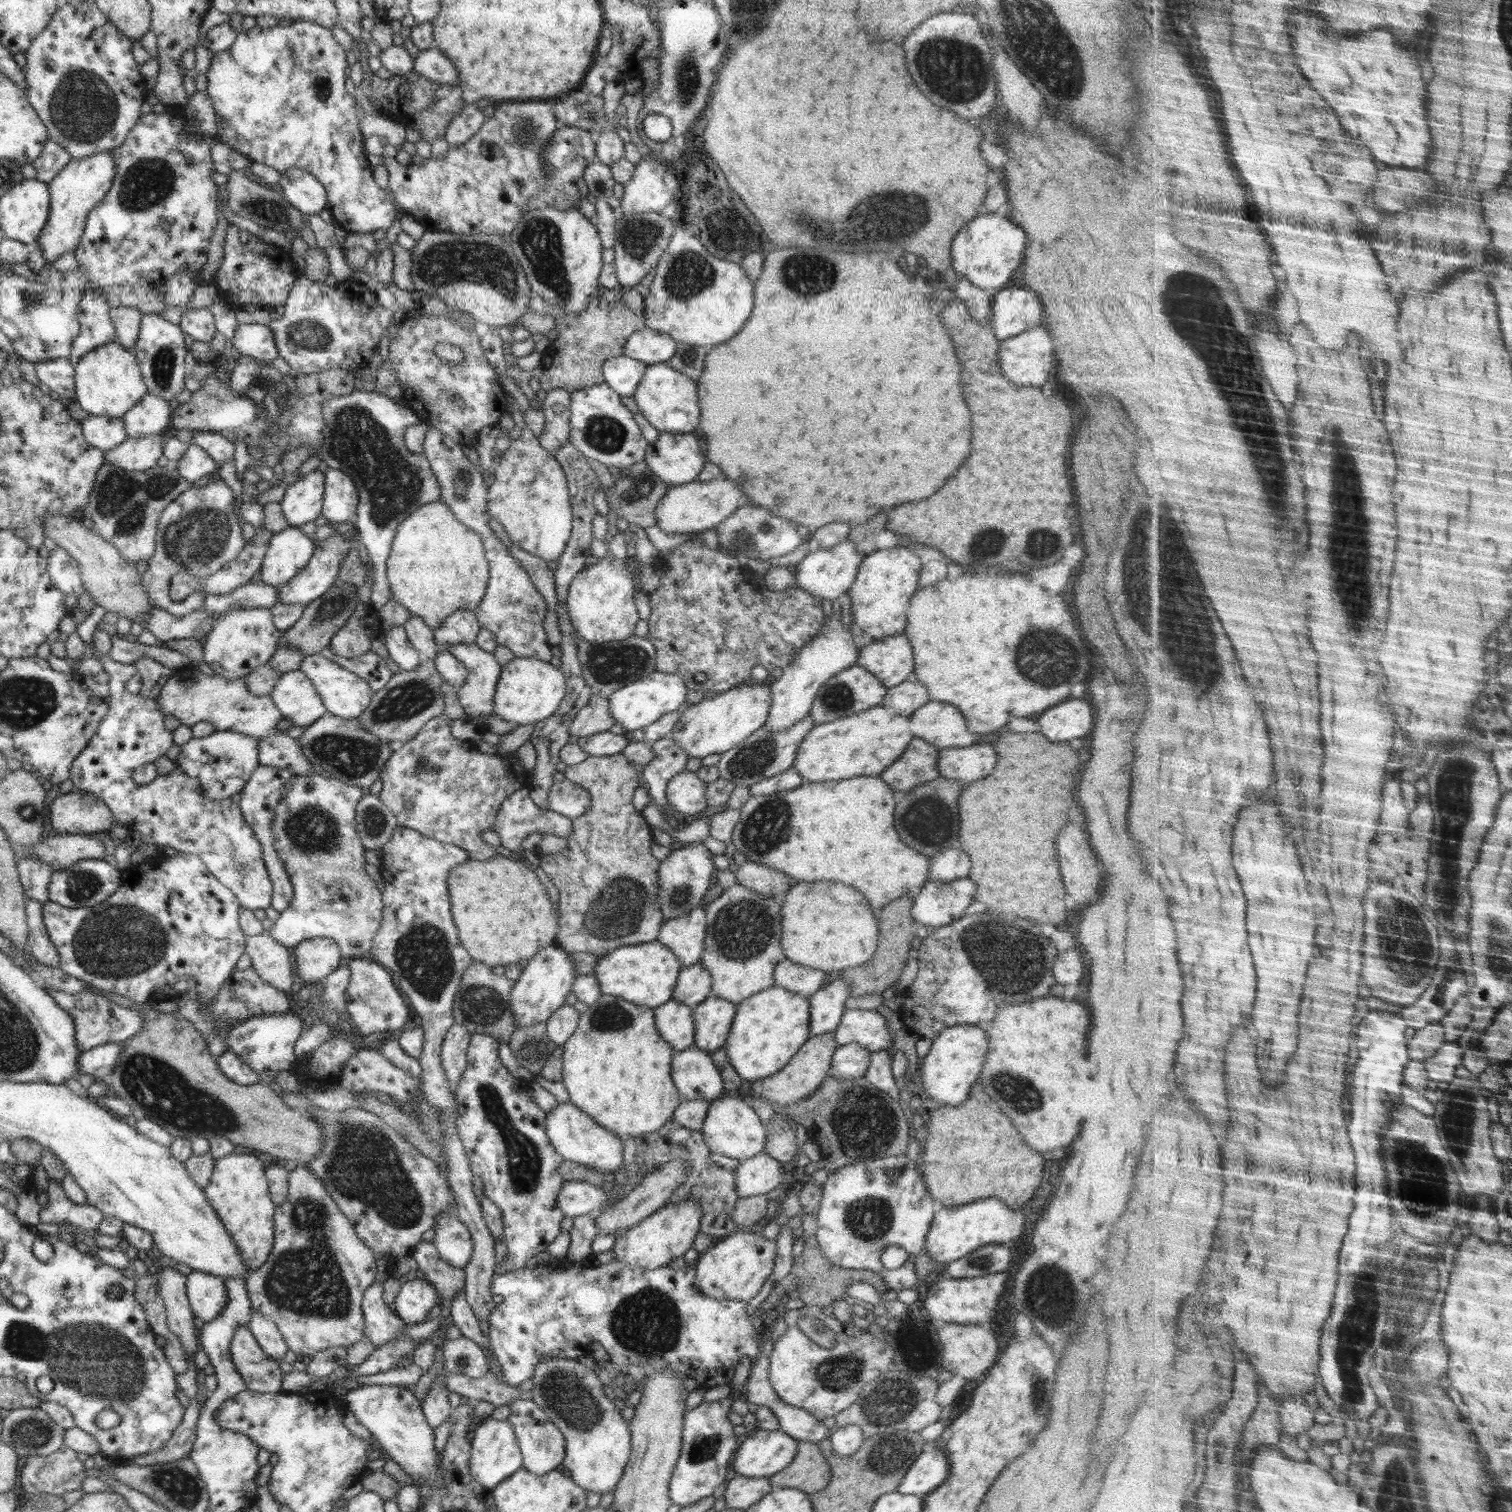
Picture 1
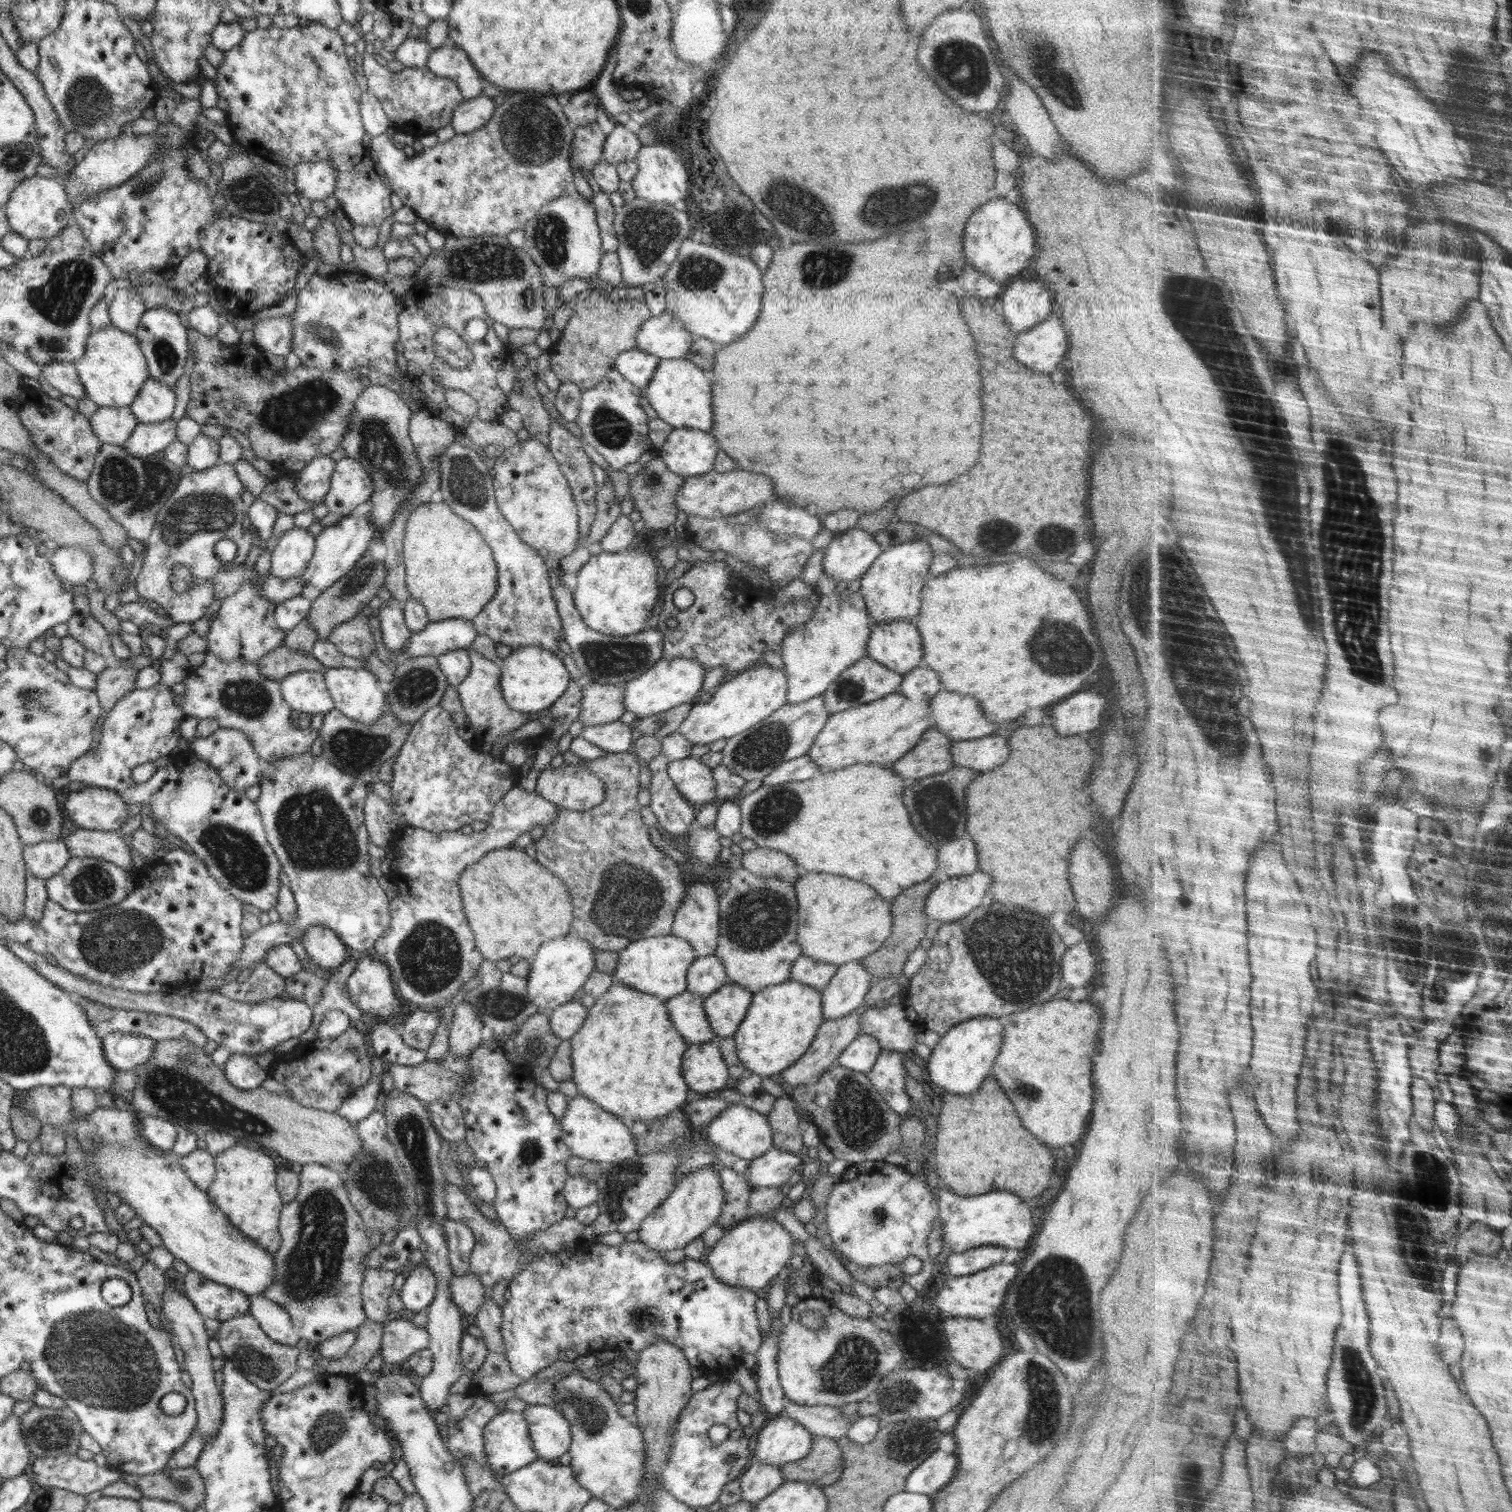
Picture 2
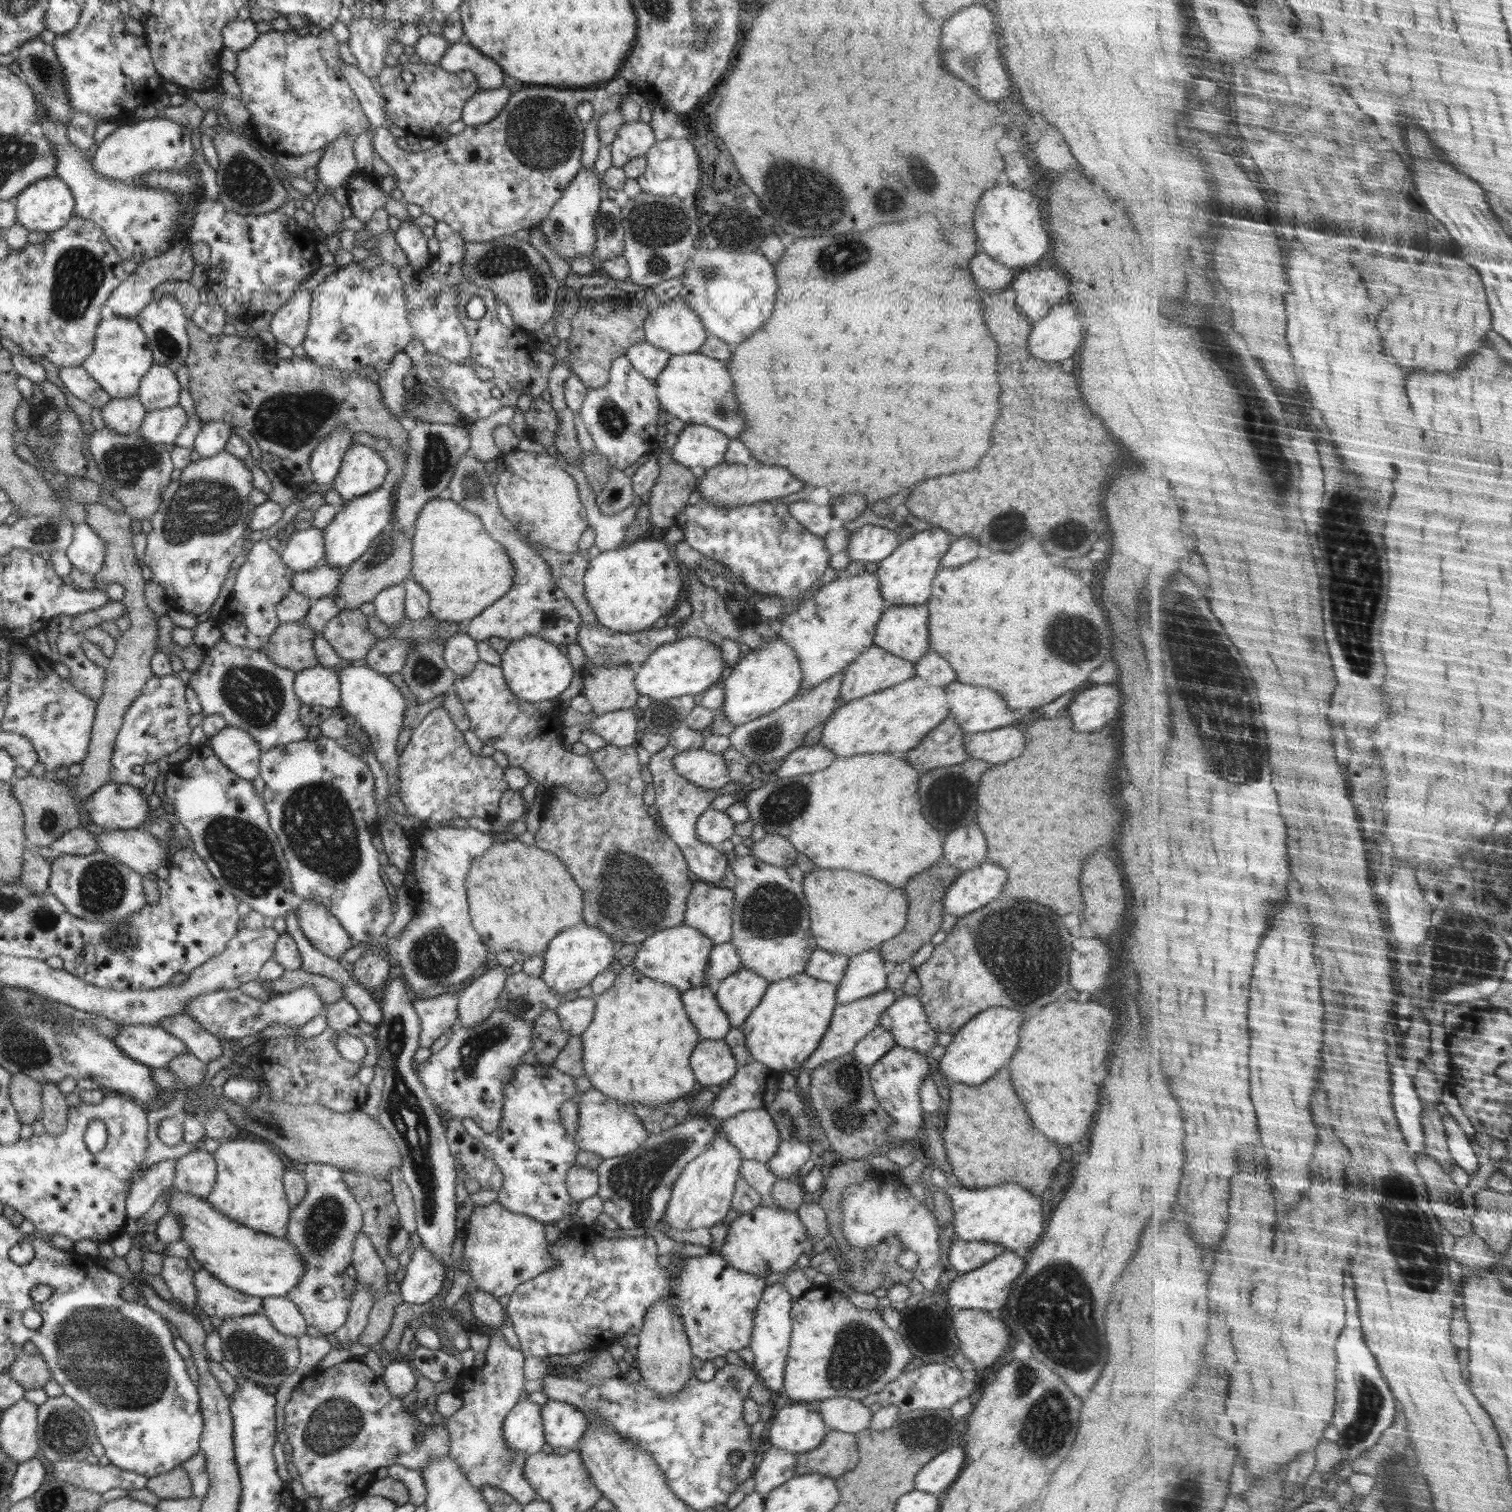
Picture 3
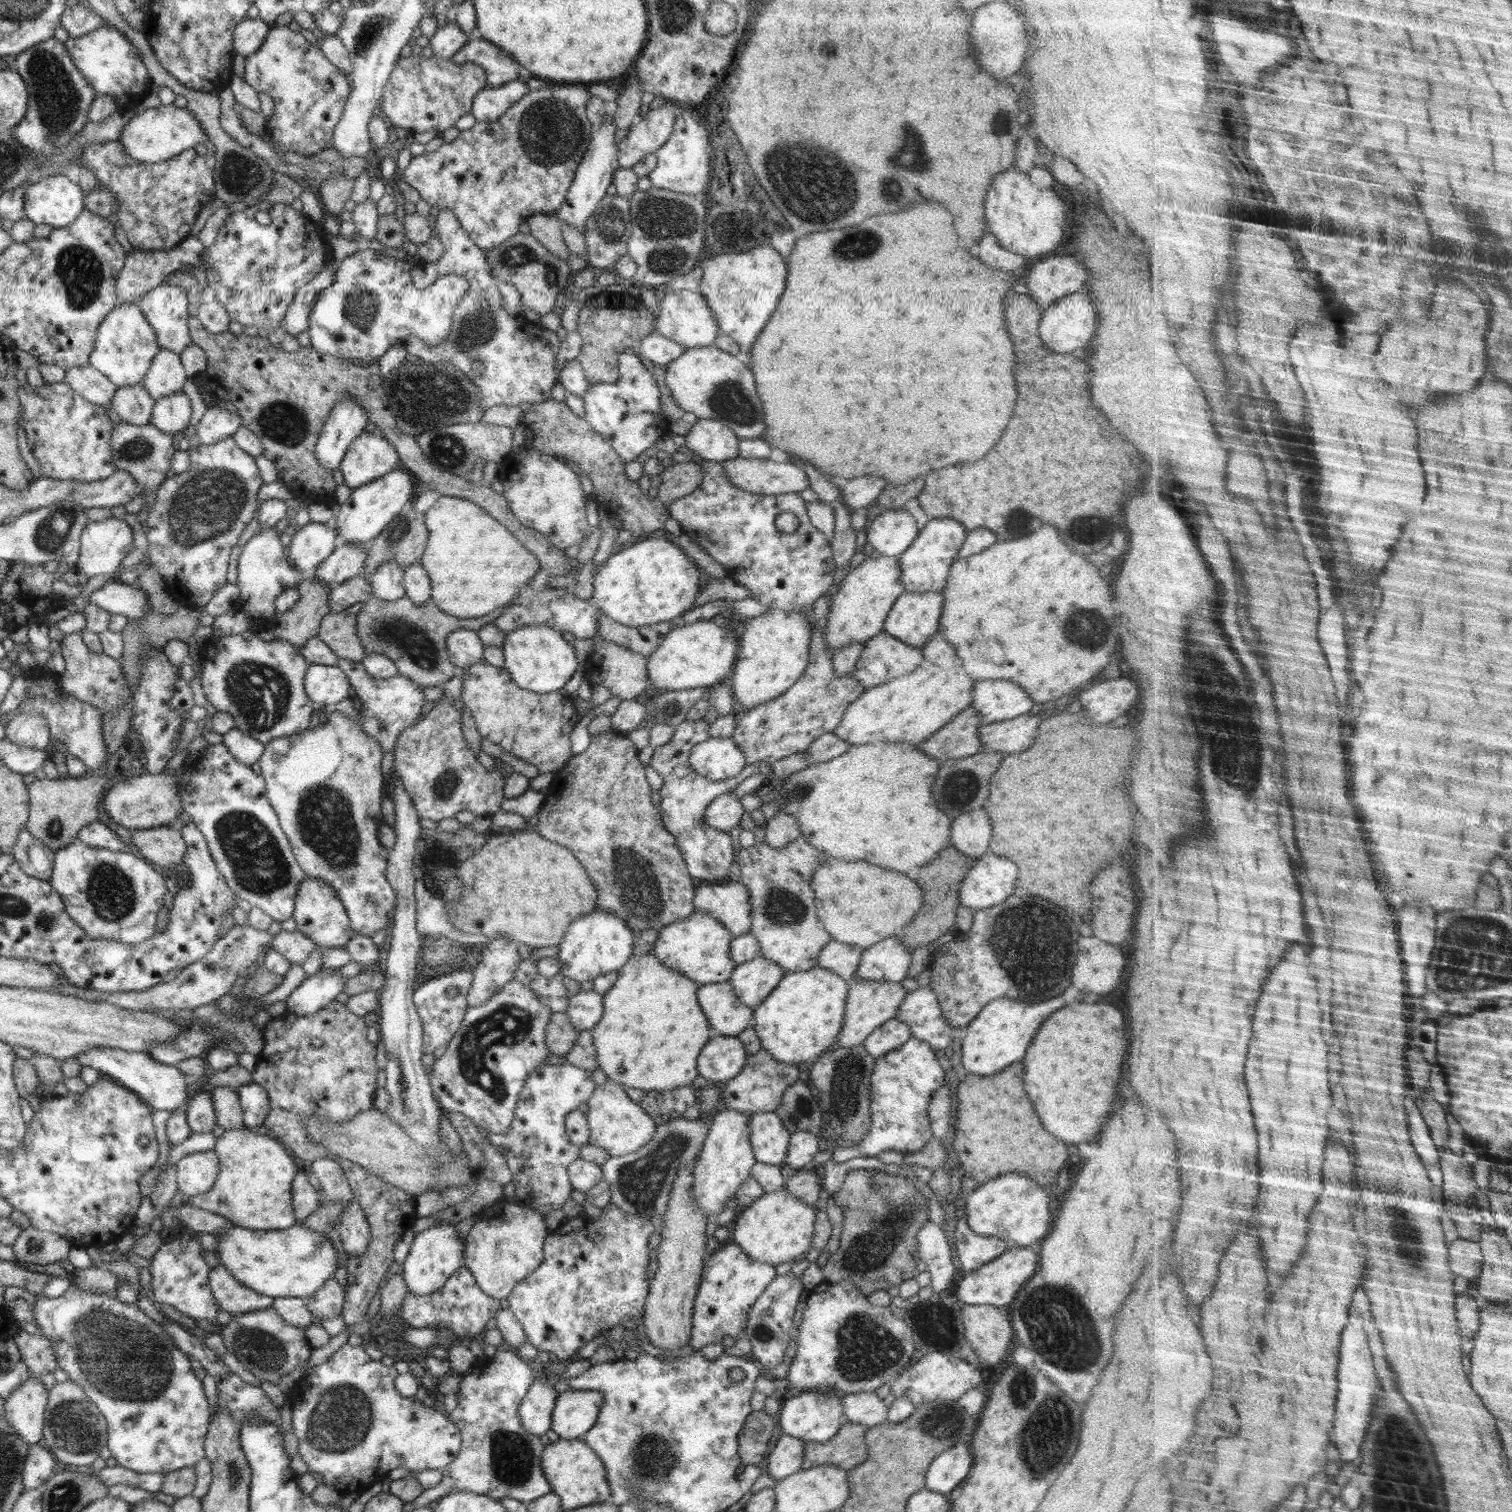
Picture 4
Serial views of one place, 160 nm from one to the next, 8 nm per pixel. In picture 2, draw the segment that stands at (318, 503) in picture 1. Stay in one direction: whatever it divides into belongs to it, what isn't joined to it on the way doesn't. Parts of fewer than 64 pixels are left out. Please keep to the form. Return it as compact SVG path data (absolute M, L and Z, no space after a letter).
M330 455L318 456L293 477L296 492L307 502L321 502L329 491L335 462Z

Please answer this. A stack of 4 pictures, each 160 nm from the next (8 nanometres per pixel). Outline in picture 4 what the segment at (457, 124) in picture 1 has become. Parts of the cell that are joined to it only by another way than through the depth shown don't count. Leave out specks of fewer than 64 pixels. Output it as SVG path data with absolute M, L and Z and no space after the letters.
M518 79L511 80L493 89L482 89L475 97L471 114L475 122L496 121L519 98L530 92L528 86Z

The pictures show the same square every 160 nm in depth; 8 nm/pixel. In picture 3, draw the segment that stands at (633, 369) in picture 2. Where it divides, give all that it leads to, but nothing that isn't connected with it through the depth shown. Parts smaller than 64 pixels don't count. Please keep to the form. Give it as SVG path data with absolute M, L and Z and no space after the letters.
M647 341L630 346L625 356L632 363L632 367L646 379L655 382L660 372L664 370L668 359L672 356L660 347L653 346Z

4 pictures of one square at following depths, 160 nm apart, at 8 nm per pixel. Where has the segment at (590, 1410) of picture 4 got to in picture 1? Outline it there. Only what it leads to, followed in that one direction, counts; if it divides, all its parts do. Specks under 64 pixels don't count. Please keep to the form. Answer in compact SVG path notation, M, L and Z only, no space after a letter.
M520 1398L507 1405L510 1407L510 1416L507 1420L512 1423L520 1447L522 1467L538 1476L561 1468L565 1457L565 1438L558 1427L548 1419L544 1410L533 1401L520 1400Z

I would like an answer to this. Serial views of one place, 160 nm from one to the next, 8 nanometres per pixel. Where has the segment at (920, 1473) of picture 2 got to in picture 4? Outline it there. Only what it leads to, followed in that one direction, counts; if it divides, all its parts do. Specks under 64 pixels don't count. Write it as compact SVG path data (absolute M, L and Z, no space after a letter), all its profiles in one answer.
M958 1441L935 1457L925 1472L925 1488L950 1496L972 1468L972 1453L966 1441Z

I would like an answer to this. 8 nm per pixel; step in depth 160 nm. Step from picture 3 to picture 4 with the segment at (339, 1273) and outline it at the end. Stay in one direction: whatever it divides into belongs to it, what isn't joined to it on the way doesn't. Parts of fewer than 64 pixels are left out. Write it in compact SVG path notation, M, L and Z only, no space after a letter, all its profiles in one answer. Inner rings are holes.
M322 1157L313 1160L310 1168L320 1182L321 1202L316 1211L298 1223L327 1236L328 1226L336 1224L335 1227L338 1227L342 1210L349 1205L354 1196L338 1161ZM332 1278L328 1282L324 1282L316 1294L303 1300L312 1315L320 1317L320 1320L333 1319L342 1314L345 1290L335 1278Z

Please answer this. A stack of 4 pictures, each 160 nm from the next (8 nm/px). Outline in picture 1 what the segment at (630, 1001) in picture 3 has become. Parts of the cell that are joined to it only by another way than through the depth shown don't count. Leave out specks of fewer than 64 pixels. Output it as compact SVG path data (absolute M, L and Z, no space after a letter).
M601 994L600 998L598 998L594 1004L588 1005L587 1010L580 1013L576 1032L562 1045L562 1061L564 1061L564 1068L562 1070L561 1082L568 1091L569 1101L586 1114L589 1114L594 1122L597 1122L600 1126L606 1128L606 1130L611 1130L614 1134L622 1138L641 1136L642 1134L648 1134L649 1132L654 1132L662 1128L666 1124L666 1121L673 1118L676 1107L683 1099L683 1096L678 1092L671 1077L671 1064L674 1050L670 1044L660 1036L654 1020L653 1010L654 1008L638 1006L637 1004L632 1004L623 998L612 996L611 994Z

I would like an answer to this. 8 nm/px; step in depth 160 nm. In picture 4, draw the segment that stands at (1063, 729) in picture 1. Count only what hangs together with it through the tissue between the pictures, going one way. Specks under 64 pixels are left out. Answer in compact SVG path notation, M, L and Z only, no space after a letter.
M1125 674L1124 678L1098 682L1090 686L1090 690L1080 691L1079 702L1081 708L1087 710L1087 717L1092 722L1112 722L1126 710L1135 713L1140 698L1139 687L1128 674Z

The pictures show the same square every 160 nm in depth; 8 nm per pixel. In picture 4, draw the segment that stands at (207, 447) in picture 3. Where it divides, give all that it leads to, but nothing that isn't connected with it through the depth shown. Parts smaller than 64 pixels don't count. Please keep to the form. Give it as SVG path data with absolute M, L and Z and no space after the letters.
M223 406L207 408L196 426L196 436L202 445L212 445L224 440L243 425L243 418L238 413L230 413Z

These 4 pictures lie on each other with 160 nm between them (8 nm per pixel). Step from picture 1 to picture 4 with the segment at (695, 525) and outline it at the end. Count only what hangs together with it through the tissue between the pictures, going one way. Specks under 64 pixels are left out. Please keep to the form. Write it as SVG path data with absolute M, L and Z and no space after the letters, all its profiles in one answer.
M736 457L723 461L723 470L725 470L732 484L752 494L784 495L800 493L810 486L808 475L788 459L774 462L768 459Z

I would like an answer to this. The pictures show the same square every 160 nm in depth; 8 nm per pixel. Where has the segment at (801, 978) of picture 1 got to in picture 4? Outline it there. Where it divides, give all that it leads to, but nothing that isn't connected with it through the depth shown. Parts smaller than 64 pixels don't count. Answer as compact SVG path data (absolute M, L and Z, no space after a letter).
M831 940L820 951L817 966L831 970L847 982L855 976L864 948Z

